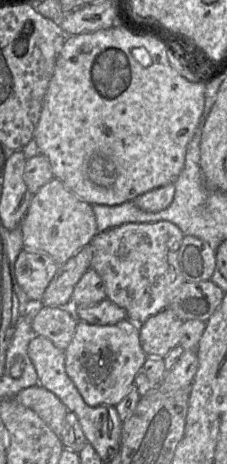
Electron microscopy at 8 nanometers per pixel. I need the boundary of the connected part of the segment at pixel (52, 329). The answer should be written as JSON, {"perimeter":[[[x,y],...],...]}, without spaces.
{"perimeter":[[[38,304],[32,329],[36,335],[48,338],[57,348],[65,351],[74,337],[78,321],[71,307]]]}

